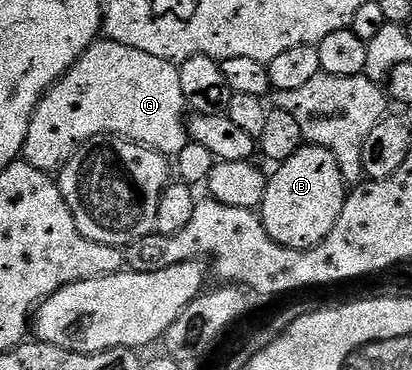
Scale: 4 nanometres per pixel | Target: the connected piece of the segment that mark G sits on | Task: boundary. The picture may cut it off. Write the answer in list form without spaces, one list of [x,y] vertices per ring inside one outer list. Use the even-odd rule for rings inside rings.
[[[103,37],[43,96],[29,121],[29,137],[25,137],[21,159],[22,162],[33,165],[33,169],[55,173],[69,162],[84,143],[98,135],[131,139],[134,143],[151,147],[168,157],[178,157],[181,149],[185,149],[189,142],[188,122],[189,108],[185,93],[181,93],[178,66],[167,59],[153,57],[153,53],[145,53],[136,47],[121,45]]]

